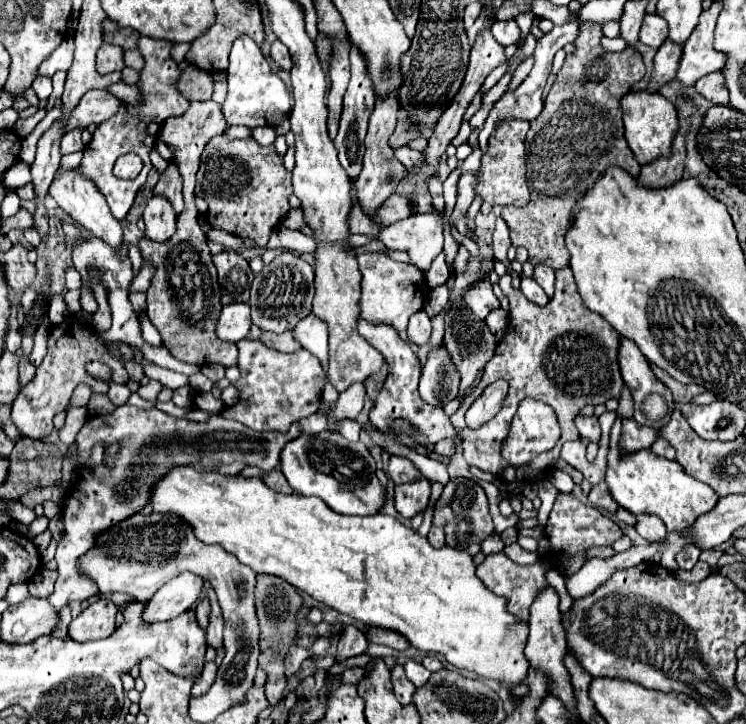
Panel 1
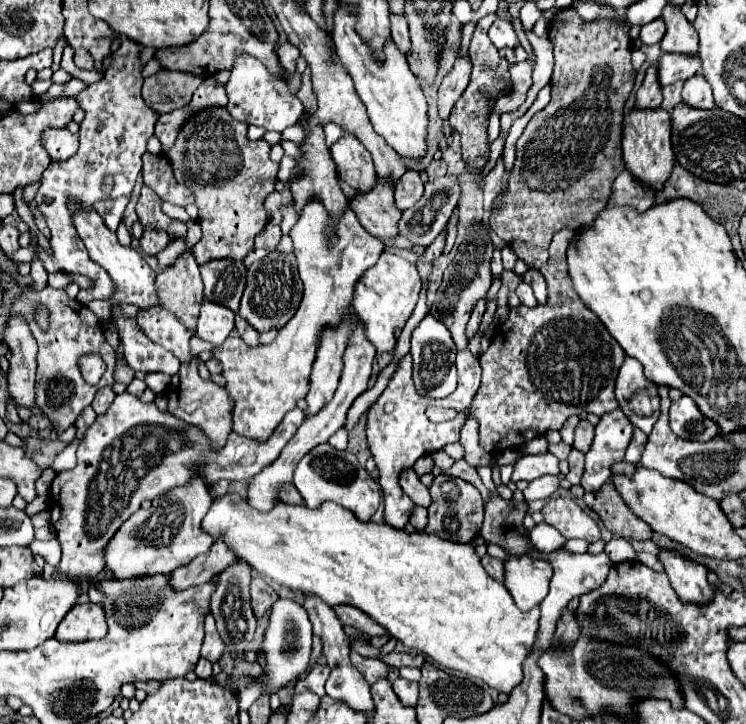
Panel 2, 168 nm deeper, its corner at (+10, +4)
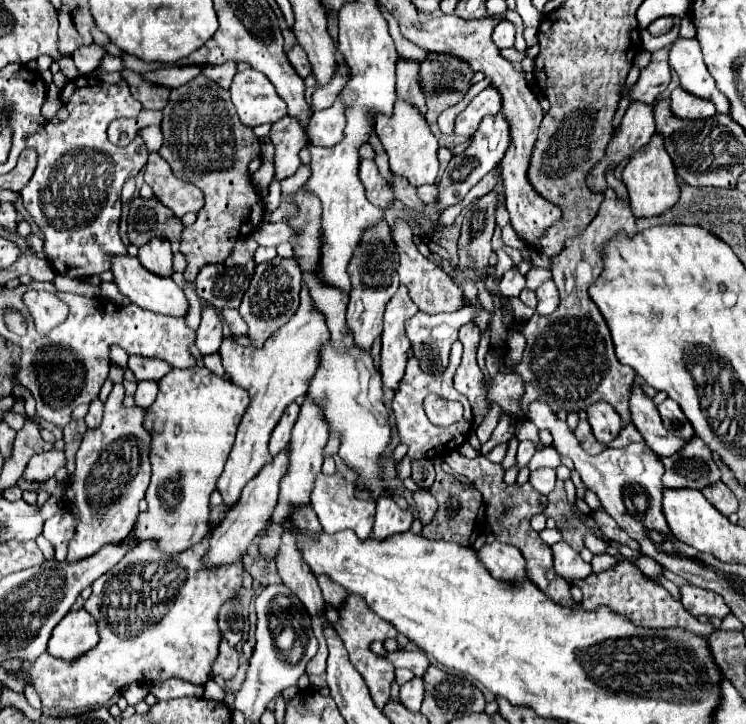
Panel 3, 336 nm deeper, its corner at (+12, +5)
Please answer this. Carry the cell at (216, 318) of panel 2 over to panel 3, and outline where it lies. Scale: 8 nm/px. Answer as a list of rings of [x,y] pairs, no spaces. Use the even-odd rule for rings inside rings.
[[[206,308],[202,312],[202,322],[196,330],[196,348],[202,356],[218,352],[222,344],[222,320],[214,308]]]

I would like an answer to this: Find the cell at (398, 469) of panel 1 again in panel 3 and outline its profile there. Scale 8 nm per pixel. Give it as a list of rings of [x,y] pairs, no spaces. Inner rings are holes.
[[[418,490],[414,492],[414,506],[418,512],[418,518],[422,524],[430,524],[434,520],[434,514],[438,510],[438,504],[434,496],[428,490]]]

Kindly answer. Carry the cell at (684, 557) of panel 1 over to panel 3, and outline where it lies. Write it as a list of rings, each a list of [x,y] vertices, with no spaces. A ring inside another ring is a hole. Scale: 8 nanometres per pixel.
[[[682,586],[682,606],[696,618],[716,616],[724,620],[730,614],[730,608],[726,606],[724,598],[720,598],[720,594],[712,594],[696,586]]]

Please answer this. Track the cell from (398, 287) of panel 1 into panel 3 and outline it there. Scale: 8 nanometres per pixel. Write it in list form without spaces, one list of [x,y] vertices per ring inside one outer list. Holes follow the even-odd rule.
[[[404,286],[398,288],[394,298],[386,306],[384,314],[384,332],[382,332],[382,380],[390,390],[398,390],[400,378],[404,376],[410,342],[404,332],[404,322],[418,312],[418,306],[410,300]]]

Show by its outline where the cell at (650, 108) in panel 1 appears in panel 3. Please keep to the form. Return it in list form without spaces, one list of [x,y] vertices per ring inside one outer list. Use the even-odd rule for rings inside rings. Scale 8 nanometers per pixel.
[[[660,134],[652,136],[652,142],[630,158],[628,166],[622,172],[622,182],[628,186],[630,206],[632,206],[632,214],[636,214],[636,218],[660,216],[680,200],[676,170],[674,170],[674,164],[670,160],[668,152],[664,150],[664,142],[662,142]]]

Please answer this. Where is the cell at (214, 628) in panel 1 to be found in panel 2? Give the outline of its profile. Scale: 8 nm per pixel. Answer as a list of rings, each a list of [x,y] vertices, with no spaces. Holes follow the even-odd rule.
[[[208,613],[206,615],[206,635],[204,635],[204,643],[202,643],[202,657],[206,657],[208,661],[218,661],[220,655],[224,653],[224,643],[216,631],[214,625],[214,617]]]

